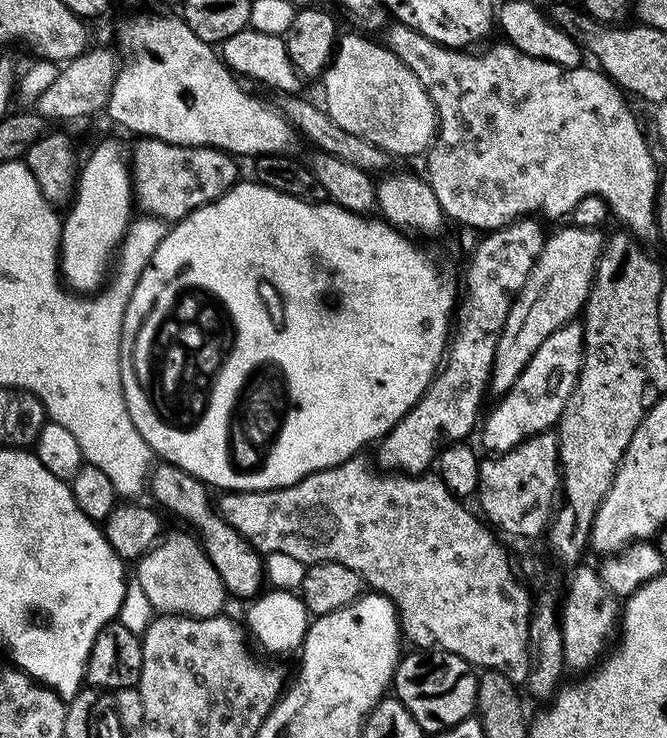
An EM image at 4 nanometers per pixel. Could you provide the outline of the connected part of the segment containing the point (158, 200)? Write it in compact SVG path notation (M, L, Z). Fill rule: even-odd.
M140 138L130 148L130 175L134 204L145 216L156 216L165 222L175 222L186 218L194 210L213 204L219 196L224 196L238 182L237 161L220 148L187 148L161 140Z

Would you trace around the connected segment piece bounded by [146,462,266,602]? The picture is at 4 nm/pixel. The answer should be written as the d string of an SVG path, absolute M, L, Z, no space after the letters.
M160 462L153 467L146 488L149 493L152 491L153 498L157 500L155 503L161 509L169 508L178 519L189 524L187 527L198 537L200 546L210 558L214 570L218 570L218 578L222 578L224 591L229 597L237 596L238 599L244 600L243 602L248 602L261 595L266 584L265 561L261 553L251 548L230 526L230 522L221 518L213 501L212 504L208 501L209 485L197 476L183 472L178 466Z

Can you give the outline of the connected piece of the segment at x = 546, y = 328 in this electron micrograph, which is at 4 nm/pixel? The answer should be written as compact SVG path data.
M567 226L549 235L542 246L542 254L534 262L534 270L526 278L522 290L512 302L506 318L506 326L498 338L498 350L494 350L491 391L503 394L514 386L518 374L526 370L526 362L534 358L534 350L554 334L563 324L575 321L581 315L592 280L596 276L596 264L604 252L606 236L600 228Z

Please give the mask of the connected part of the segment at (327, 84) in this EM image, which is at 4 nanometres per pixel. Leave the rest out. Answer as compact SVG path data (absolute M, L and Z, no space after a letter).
M364 36L339 37L332 54L332 63L324 69L323 107L342 130L350 130L350 134L358 134L358 138L366 138L366 142L374 142L383 152L396 156L416 156L431 145L436 135L436 111L422 90L422 82L414 78L411 70L402 63L383 43L375 44Z

